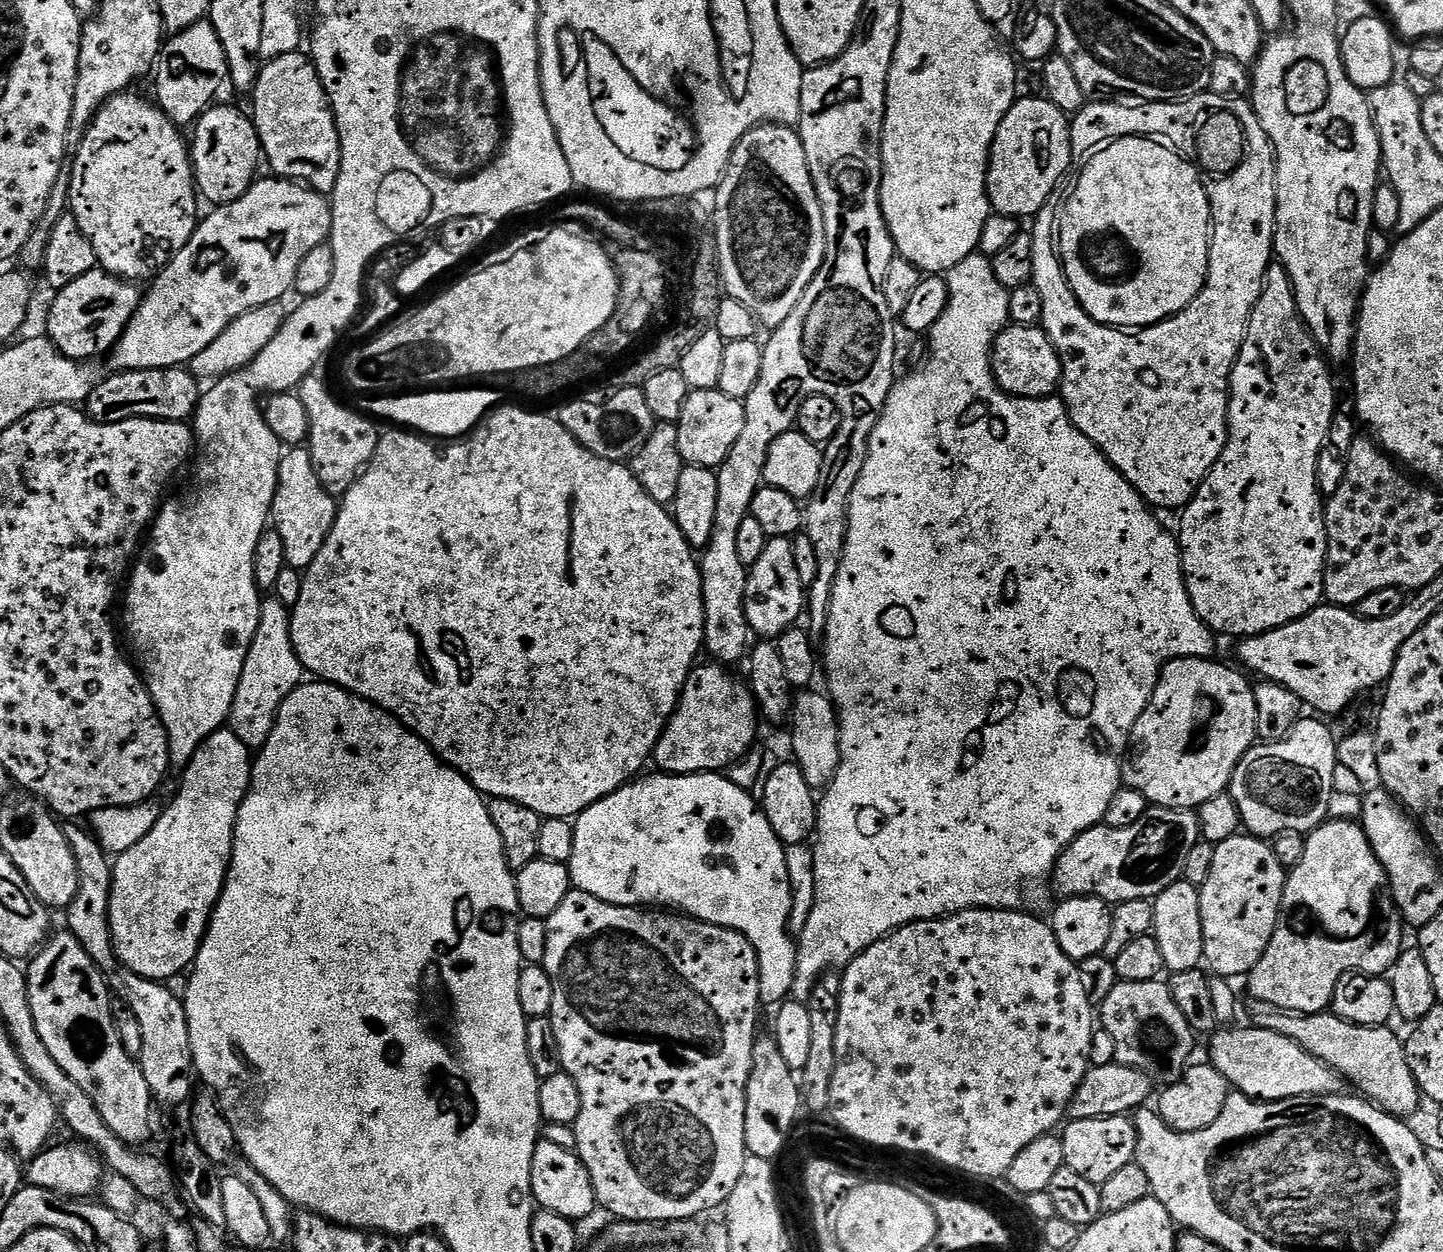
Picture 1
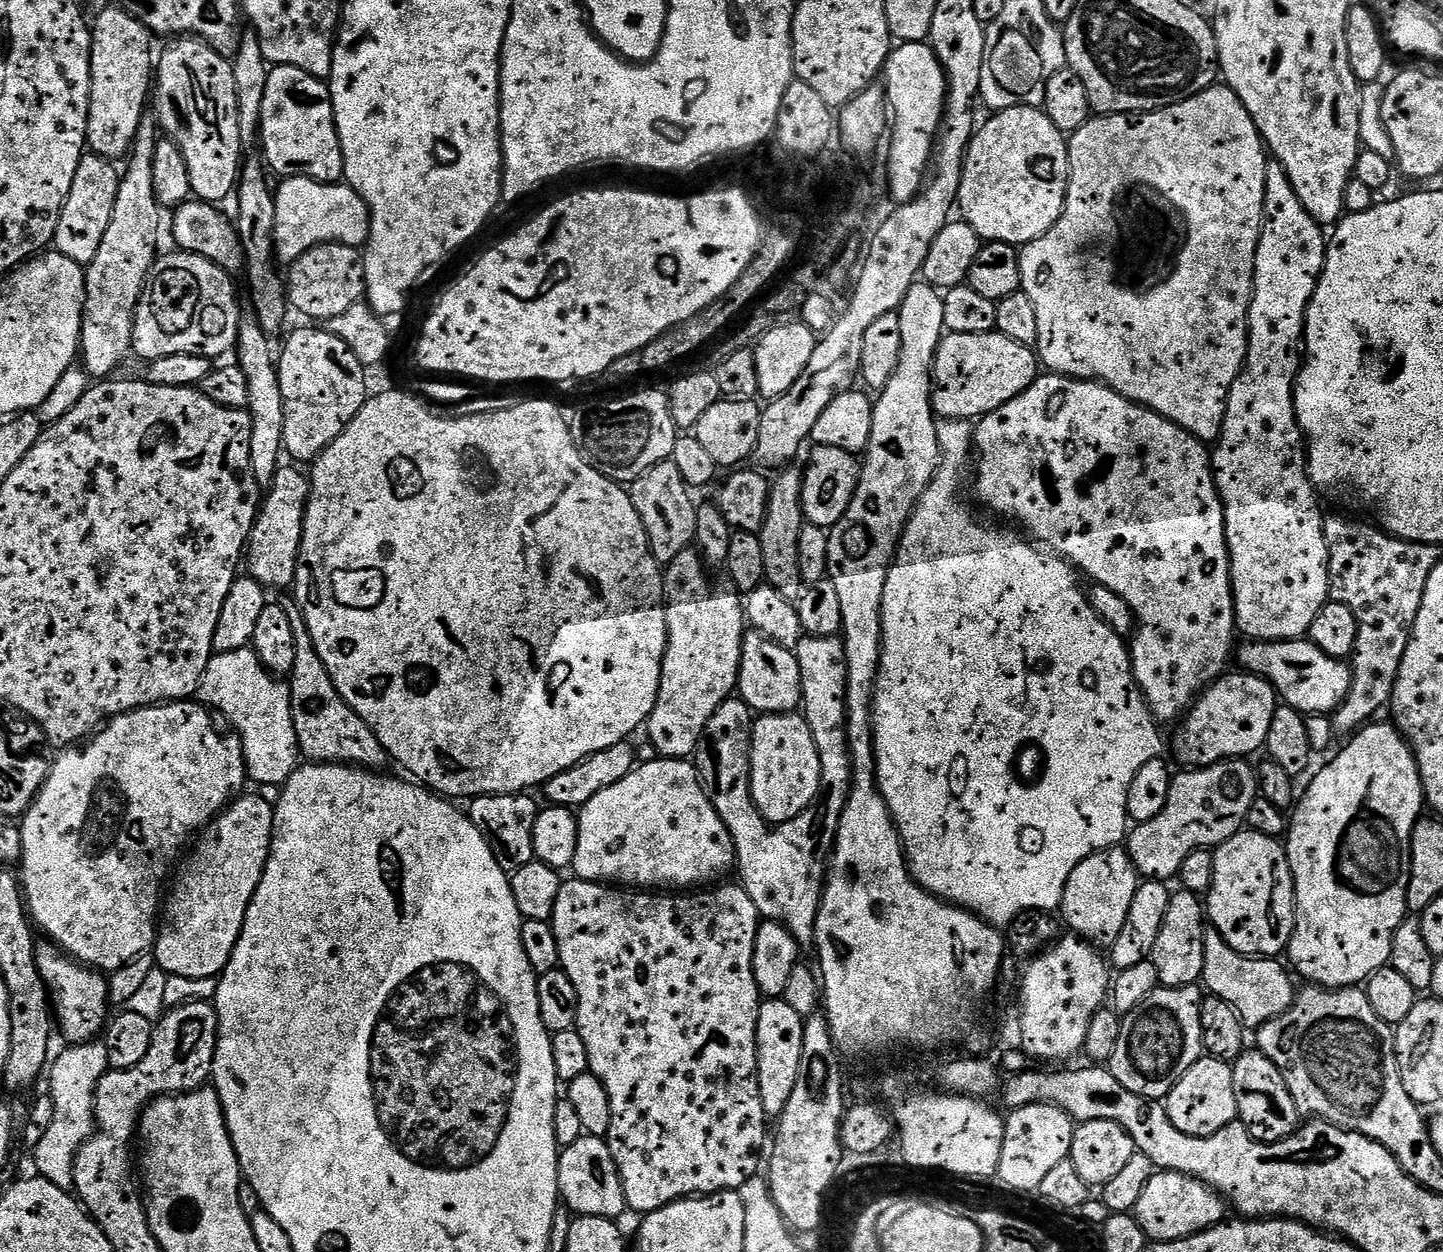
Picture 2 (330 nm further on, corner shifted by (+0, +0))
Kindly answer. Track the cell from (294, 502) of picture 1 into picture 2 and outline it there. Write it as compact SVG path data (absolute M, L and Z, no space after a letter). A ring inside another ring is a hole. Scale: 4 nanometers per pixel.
M281 466L276 469L272 484L263 493L260 511L256 513L256 524L252 527L252 533L248 539L246 572L265 590L291 589L296 583L306 506L312 489L309 477L305 473L303 476L299 472L301 469L296 468Z

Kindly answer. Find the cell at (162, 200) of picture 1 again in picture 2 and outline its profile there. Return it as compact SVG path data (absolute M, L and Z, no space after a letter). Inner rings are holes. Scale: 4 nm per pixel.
M109 6L104 8L96 16L96 21L93 19L90 24L92 30L92 53L90 54L90 78L92 79L92 89L90 90L90 106L88 107L88 143L87 147L91 149L95 155L104 157L105 160L115 161L116 156L121 158L129 155L133 140L136 139L136 131L140 125L140 119L146 115L146 108L144 103L149 103L150 89L154 84L154 52L152 56L152 40L154 40L153 33L149 32L148 27L140 21L138 16L132 16L125 8L118 8Z

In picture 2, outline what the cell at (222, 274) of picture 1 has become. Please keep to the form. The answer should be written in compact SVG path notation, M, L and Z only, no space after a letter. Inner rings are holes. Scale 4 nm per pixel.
M290 176L279 181L274 218L276 260L292 265L302 254L320 244L345 244L363 249L370 234L370 214L360 194L346 182L323 184L305 176Z

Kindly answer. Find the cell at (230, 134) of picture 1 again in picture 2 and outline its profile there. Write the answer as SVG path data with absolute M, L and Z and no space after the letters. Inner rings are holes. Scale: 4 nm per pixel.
M176 38L164 53L159 53L158 67L154 72L154 115L159 127L166 131L167 139L173 140L186 158L190 170L192 196L209 204L219 205L233 195L242 167L242 145L238 122L238 94L234 86L231 63L221 56L211 44L199 38Z

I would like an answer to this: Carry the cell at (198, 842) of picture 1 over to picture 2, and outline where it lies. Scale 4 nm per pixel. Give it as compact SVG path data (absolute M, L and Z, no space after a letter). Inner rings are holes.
M241 794L199 833L200 841L196 844L196 849L192 853L187 853L186 859L183 861L184 869L180 872L180 877L176 880L176 885L171 888L166 896L166 903L162 908L162 919L158 924L156 934L156 942L154 945L154 964L166 972L168 976L181 976L182 978L216 978L224 971L226 965L230 962L230 958L234 954L234 946L238 942L238 938L242 934L242 926L246 922L246 910L250 910L250 902L254 898L254 894L258 890L258 882L262 882L262 874L266 870L266 862L270 854L270 846L272 845L272 831L274 830L274 814L275 807L266 802L266 798L262 798L259 794Z

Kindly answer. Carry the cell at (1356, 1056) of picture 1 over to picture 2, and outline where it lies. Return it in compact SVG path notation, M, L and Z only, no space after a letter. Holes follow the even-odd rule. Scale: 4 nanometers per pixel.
M1205 927L1203 987L1211 995L1222 998L1226 1006L1234 1006L1245 1029L1258 1030L1266 1022L1281 1016L1295 1000L1297 985L1292 985L1293 977L1289 969L1283 963L1280 965L1280 962L1276 958L1240 956L1238 950L1231 948L1216 928Z

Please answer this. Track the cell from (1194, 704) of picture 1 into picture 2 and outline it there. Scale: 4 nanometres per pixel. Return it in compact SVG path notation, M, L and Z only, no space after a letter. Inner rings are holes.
M1225 674L1208 685L1179 721L1180 729L1170 740L1170 748L1176 751L1185 769L1208 768L1224 760L1248 758L1251 752L1259 748L1261 751L1267 745L1270 718L1274 718L1278 706L1276 691L1272 689L1272 683L1260 676L1239 675Z

